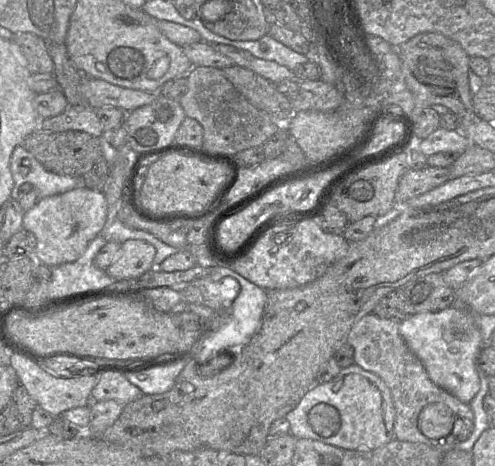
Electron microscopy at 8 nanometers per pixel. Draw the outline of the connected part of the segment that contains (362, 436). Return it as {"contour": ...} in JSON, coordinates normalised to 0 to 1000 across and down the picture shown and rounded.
{"contour":[[[721,781],[691,790],[669,818],[626,835],[576,897],[598,940],[640,944],[701,966],[756,966],[796,938],[800,880],[790,839],[758,800]]]}

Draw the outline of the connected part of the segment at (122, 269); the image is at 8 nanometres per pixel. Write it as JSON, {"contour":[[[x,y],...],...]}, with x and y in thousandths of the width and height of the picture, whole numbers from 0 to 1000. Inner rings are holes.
{"contour":[[[261,513],[244,524],[240,552],[214,577],[230,601],[279,597],[311,573],[315,536],[303,521]]]}

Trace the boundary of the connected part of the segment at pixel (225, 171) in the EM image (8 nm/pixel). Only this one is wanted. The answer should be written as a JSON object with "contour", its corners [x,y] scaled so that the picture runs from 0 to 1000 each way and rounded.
{"contour":[[[341,328],[309,348],[277,399],[277,433],[307,459],[394,459],[410,451],[440,408],[471,380],[467,348],[420,348],[362,328]]]}

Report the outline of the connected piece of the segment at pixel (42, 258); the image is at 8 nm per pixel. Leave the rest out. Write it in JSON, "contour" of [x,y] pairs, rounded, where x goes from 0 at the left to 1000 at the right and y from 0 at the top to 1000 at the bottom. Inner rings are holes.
{"contour":[[[156,401],[125,416],[87,423],[67,446],[48,455],[44,487],[73,509],[73,562],[107,573],[160,556],[180,521],[202,504],[214,476],[216,433],[208,412]]]}

